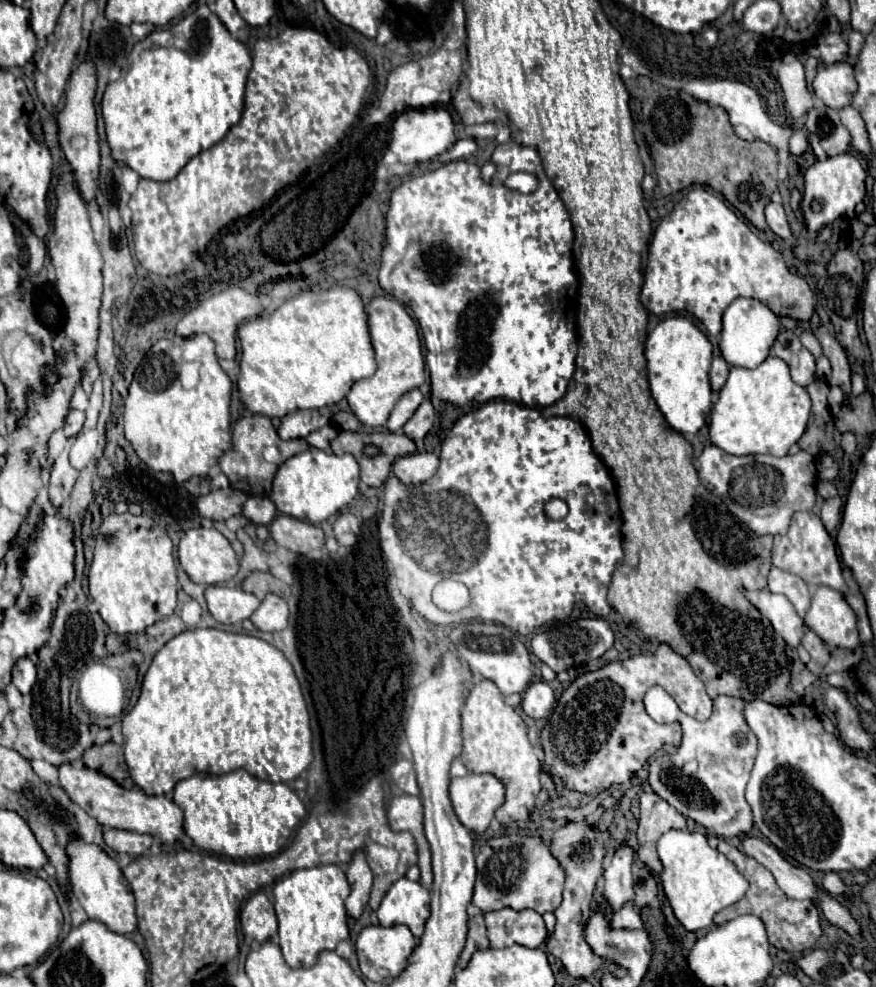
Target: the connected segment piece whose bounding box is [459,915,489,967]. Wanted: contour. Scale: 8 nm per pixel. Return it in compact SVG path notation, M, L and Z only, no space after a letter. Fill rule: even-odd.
M473 915L469 919L469 935L467 935L467 945L459 957L459 967L467 967L471 955L479 949L487 949L489 947L489 939L485 933L485 921L483 915Z

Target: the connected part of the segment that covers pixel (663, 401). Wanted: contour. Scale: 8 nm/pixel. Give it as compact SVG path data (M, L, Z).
M680 314L665 316L645 341L647 379L651 385L651 395L667 423L681 435L697 433L711 413L711 357L713 347L709 339Z

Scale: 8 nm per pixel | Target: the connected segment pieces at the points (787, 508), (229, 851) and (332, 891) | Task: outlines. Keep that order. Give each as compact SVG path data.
M709 445L703 449L699 457L699 477L705 483L709 491L713 491L727 509L737 515L751 531L757 535L779 535L787 533L787 525L791 521L791 515L799 511L809 511L815 505L815 459L809 453L799 451L797 455L785 455L785 457L771 457L771 455L745 455L735 457L725 453L723 449Z
M237 769L217 777L193 775L175 785L173 801L183 809L185 833L207 851L233 859L269 857L279 853L289 835L307 817L305 803L285 783L271 783Z
M317 865L311 869L297 869L279 879L273 887L273 906L279 919L279 945L289 967L313 967L321 951L333 951L339 941L349 937L345 899L349 895L349 881L337 865Z

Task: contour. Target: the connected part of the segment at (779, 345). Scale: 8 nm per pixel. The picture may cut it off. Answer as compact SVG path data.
M781 331L775 339L773 355L789 365L791 377L797 385L807 387L815 381L815 357L801 345L797 331Z

